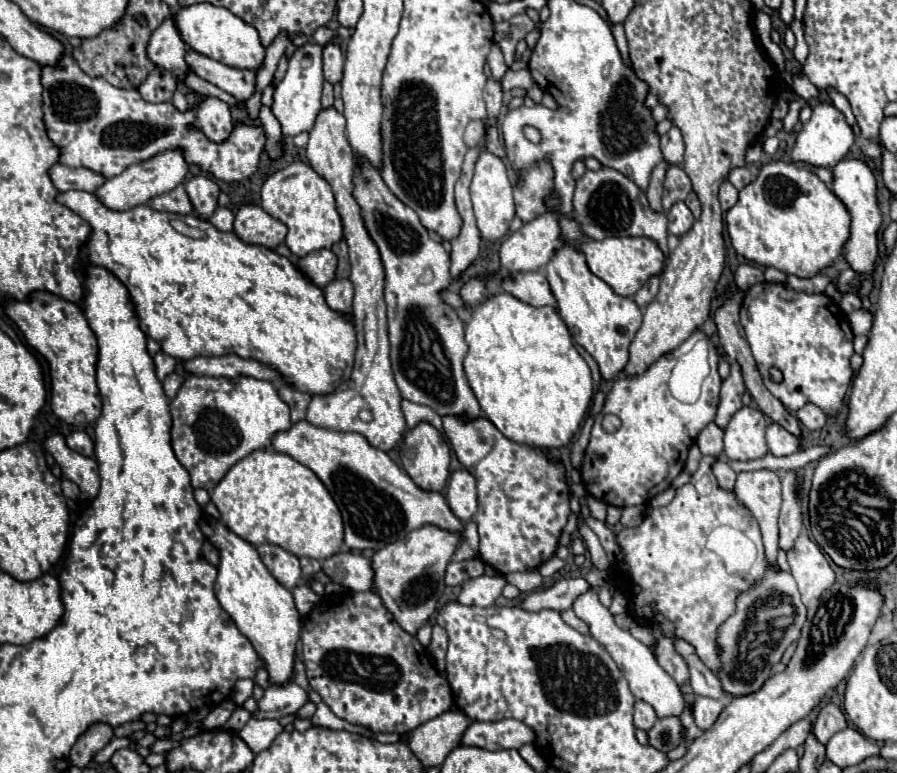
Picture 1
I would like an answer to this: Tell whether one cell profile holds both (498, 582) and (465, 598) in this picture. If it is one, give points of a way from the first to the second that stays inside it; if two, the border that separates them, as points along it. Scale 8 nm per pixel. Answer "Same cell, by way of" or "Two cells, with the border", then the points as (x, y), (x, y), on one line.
Same cell, by way of (481, 586)

